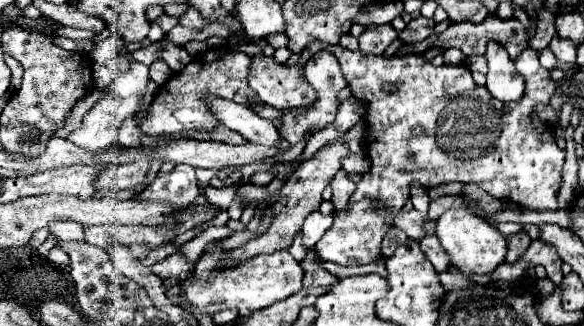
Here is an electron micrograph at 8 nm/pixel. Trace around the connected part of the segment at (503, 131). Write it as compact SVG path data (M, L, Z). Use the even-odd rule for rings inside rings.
M323 44L323 48L329 48L329 52L333 52L341 64L341 72L347 80L347 86L351 86L351 96L353 98L359 98L363 104L365 104L365 124L367 124L367 130L365 130L365 136L363 136L363 148L367 152L367 156L371 158L371 170L367 174L363 174L361 182L357 184L357 190L355 194L351 196L349 200L349 208L347 212L337 212L335 214L335 222L333 226L323 234L323 238L315 244L315 252L327 260L327 262L335 262L335 264L341 264L341 266L355 266L355 264L369 264L369 262L375 262L381 254L381 240L385 236L385 232L393 226L393 220L391 218L385 218L385 216L377 216L377 212L373 210L377 204L383 204L385 208L389 208L391 212L399 212L405 202L409 200L409 190L413 184L421 184L423 188L433 188L433 186L441 186L441 184L449 184L449 182L461 182L461 184L469 184L469 182L475 182L479 184L487 194L491 194L493 198L499 198L499 200L507 200L507 202L515 202L519 206L525 206L525 208L535 208L535 210L557 210L557 192L559 192L559 186L561 186L561 168L563 168L563 162L565 162L565 150L561 150L557 144L555 144L555 138L549 130L549 126L545 122L539 120L537 116L537 110L535 110L535 104L543 102L543 104L549 104L549 98L553 96L555 92L555 82L551 80L549 76L549 70L545 70L541 64L539 64L539 54L537 50L531 50L527 48L517 60L515 60L515 66L517 66L517 72L523 72L525 74L525 82L527 82L527 88L525 88L525 96L521 102L517 104L503 104L499 100L493 100L487 92L485 92L485 86L477 86L471 78L469 72L463 72L463 68L467 66L433 66L433 64L427 64L421 56L375 56L375 54L365 54L365 52L351 52L343 46L329 46L329 44ZM385 84L393 84L395 90L393 92L387 92L383 86ZM413 126L423 126L427 130L427 136L419 136L415 138L413 142L409 142L409 130ZM409 148L413 148L415 152L415 160L417 164L405 164L407 162L407 154L409 154Z

